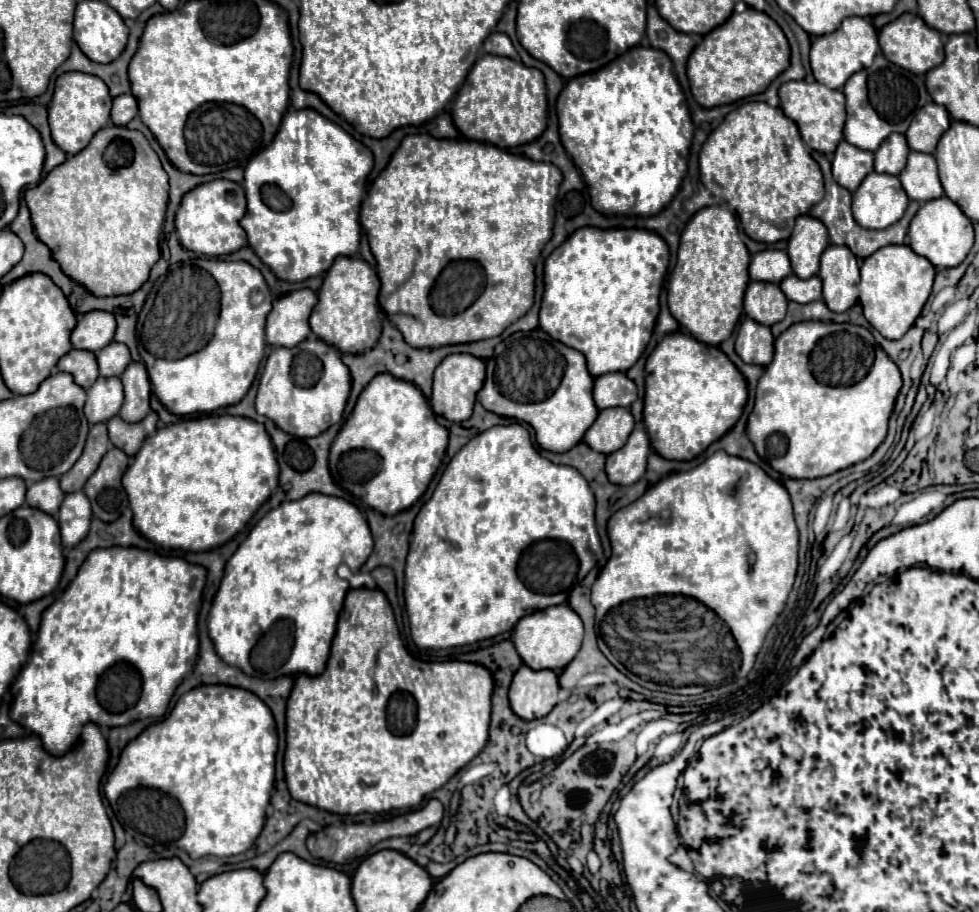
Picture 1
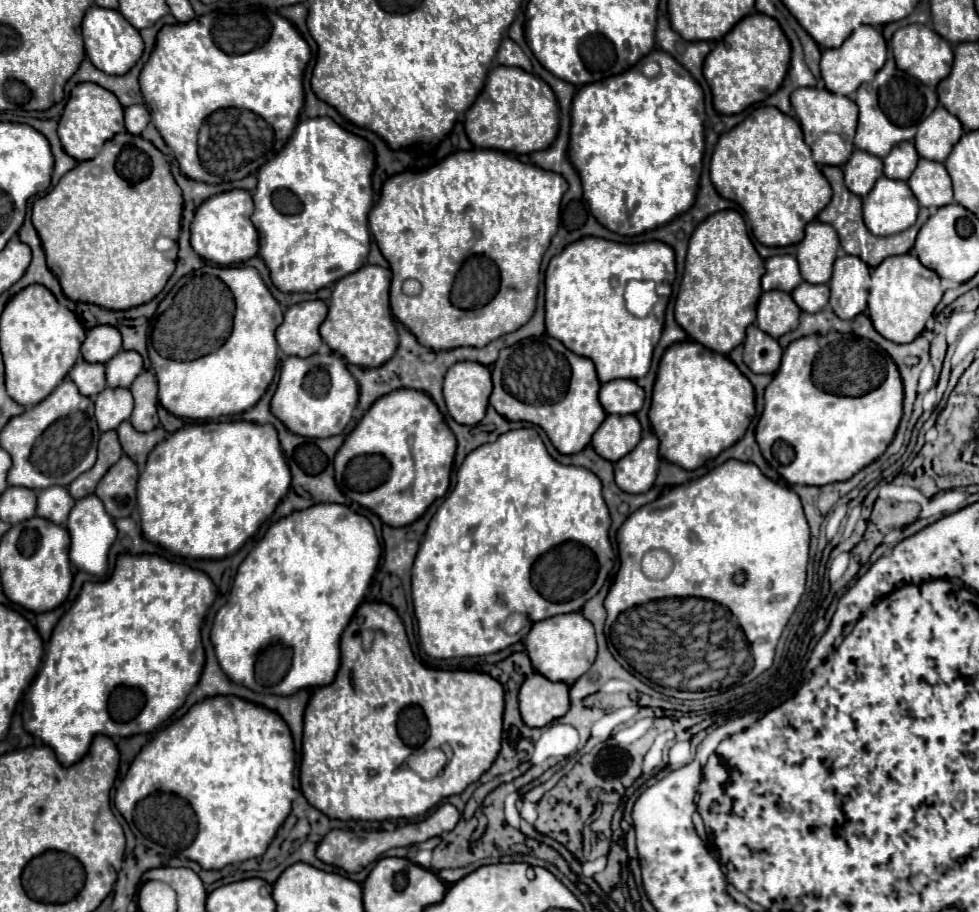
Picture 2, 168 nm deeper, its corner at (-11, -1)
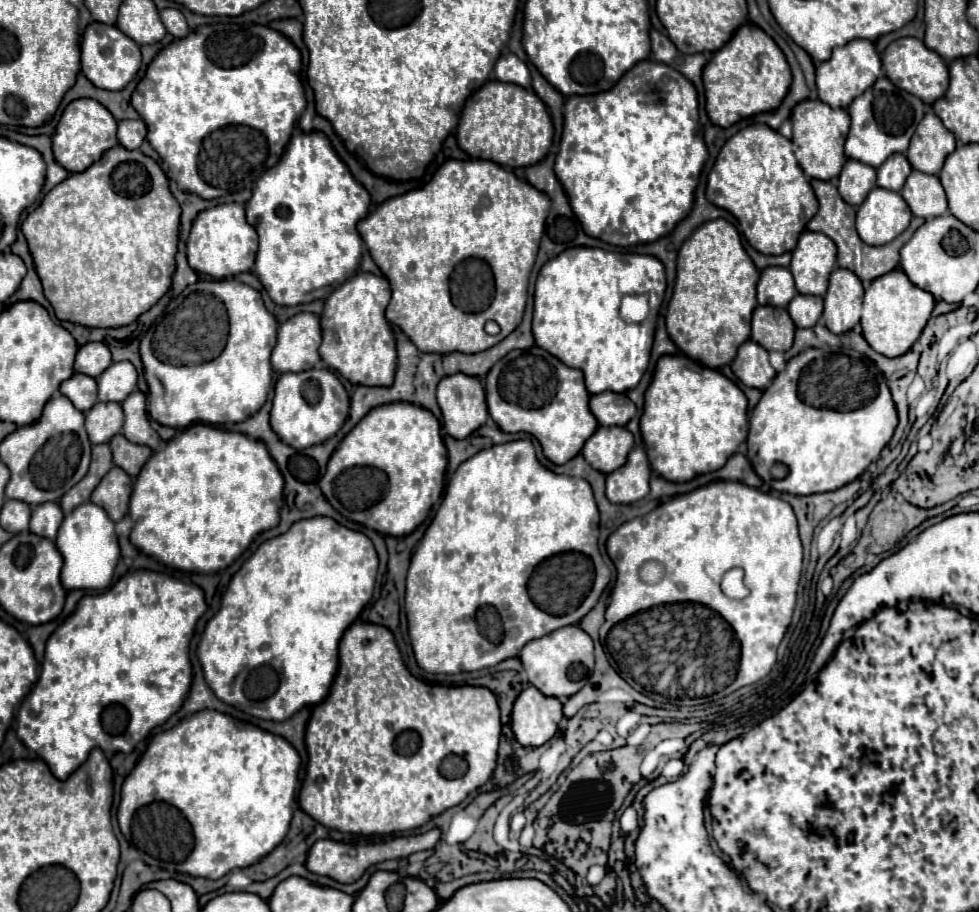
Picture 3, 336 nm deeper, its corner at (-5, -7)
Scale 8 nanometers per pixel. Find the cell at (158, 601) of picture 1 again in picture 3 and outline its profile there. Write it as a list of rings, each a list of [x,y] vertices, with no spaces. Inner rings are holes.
[[[146,569],[126,573],[114,587],[110,587],[104,593],[84,595],[80,599],[76,611],[50,635],[50,639],[46,643],[46,657],[42,663],[40,679],[34,685],[34,691],[30,691],[30,695],[22,701],[22,707],[18,709],[18,729],[16,731],[18,731],[18,737],[22,739],[22,743],[28,749],[36,751],[46,761],[46,765],[50,767],[50,771],[56,779],[68,779],[88,759],[88,755],[94,747],[102,749],[104,753],[132,753],[134,747],[142,739],[146,739],[154,727],[160,727],[162,723],[166,723],[166,719],[172,717],[182,707],[182,701],[184,701],[184,697],[190,689],[190,681],[192,681],[192,665],[188,659],[188,647],[190,647],[190,639],[192,639],[194,627],[196,627],[196,621],[204,615],[204,611],[206,611],[206,601],[204,601],[204,593],[198,585],[186,585],[164,573],[146,571]]]

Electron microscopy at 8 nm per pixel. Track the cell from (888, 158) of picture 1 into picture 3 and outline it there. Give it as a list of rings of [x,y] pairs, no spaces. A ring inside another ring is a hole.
[[[898,153],[898,155],[892,155],[890,159],[886,159],[886,163],[882,163],[882,167],[878,167],[876,171],[878,171],[878,187],[890,189],[890,191],[900,191],[904,187],[904,181],[912,173],[912,167],[910,167],[906,155]]]

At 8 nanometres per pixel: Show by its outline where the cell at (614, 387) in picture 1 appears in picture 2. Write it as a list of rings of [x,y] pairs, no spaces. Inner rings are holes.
[[[616,379],[608,381],[600,387],[600,403],[606,413],[628,415],[640,411],[644,403],[644,389],[636,381]]]

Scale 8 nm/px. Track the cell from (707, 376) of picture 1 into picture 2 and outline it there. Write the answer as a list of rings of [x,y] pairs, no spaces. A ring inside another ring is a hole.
[[[680,341],[670,345],[662,355],[648,415],[652,429],[660,439],[660,455],[682,469],[698,469],[708,459],[718,457],[720,451],[732,447],[746,433],[752,417],[756,415],[754,387],[726,355],[710,351],[696,341]]]

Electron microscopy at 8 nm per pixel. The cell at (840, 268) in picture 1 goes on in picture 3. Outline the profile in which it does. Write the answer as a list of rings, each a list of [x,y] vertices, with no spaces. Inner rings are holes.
[[[834,269],[830,275],[828,293],[824,297],[826,305],[824,325],[836,335],[850,331],[860,321],[862,295],[864,287],[852,271]]]

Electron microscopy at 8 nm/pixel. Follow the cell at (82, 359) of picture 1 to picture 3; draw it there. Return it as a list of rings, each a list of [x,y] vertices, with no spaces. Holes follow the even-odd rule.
[[[76,373],[70,379],[66,379],[60,385],[60,393],[66,395],[72,401],[72,405],[82,413],[86,413],[98,401],[96,379],[90,379],[88,375],[82,375],[82,373]]]

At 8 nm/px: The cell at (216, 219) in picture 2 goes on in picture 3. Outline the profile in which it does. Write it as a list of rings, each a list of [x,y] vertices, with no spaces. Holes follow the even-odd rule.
[[[224,203],[206,209],[196,217],[186,247],[188,247],[188,263],[194,271],[210,275],[214,279],[230,279],[244,271],[252,271],[258,251],[258,235],[256,229],[250,227],[250,223],[246,221],[242,205]]]

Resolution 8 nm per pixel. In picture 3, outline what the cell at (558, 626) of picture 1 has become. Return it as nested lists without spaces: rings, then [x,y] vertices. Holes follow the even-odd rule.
[[[578,625],[562,627],[558,631],[552,631],[550,635],[544,635],[542,639],[530,641],[520,651],[520,661],[530,685],[534,685],[540,693],[556,697],[564,703],[588,683],[588,677],[594,671],[594,643],[590,635],[586,635]]]

